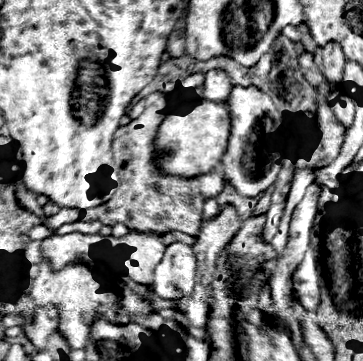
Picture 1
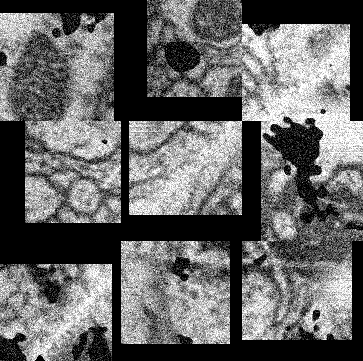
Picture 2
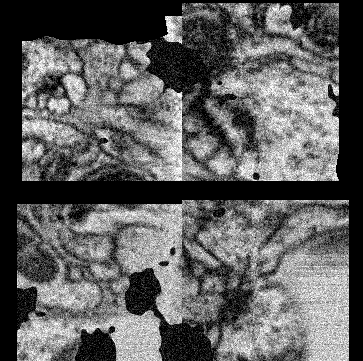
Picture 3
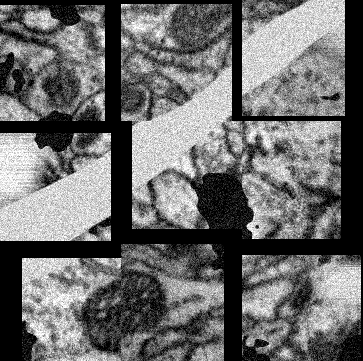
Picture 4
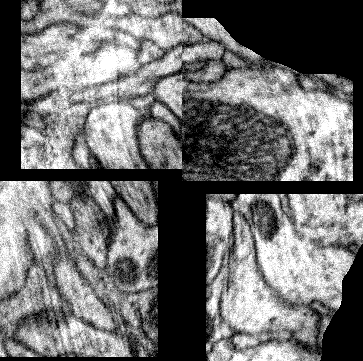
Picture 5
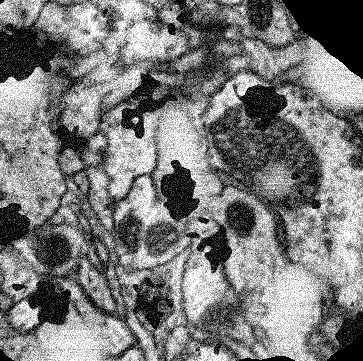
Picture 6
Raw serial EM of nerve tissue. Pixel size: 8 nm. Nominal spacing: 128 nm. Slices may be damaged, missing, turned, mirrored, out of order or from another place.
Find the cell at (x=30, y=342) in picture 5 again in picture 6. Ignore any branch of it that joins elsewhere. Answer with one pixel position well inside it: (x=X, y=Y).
(x=112, y=334)

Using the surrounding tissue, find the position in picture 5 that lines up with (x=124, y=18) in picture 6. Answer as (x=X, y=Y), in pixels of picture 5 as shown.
(x=67, y=40)

